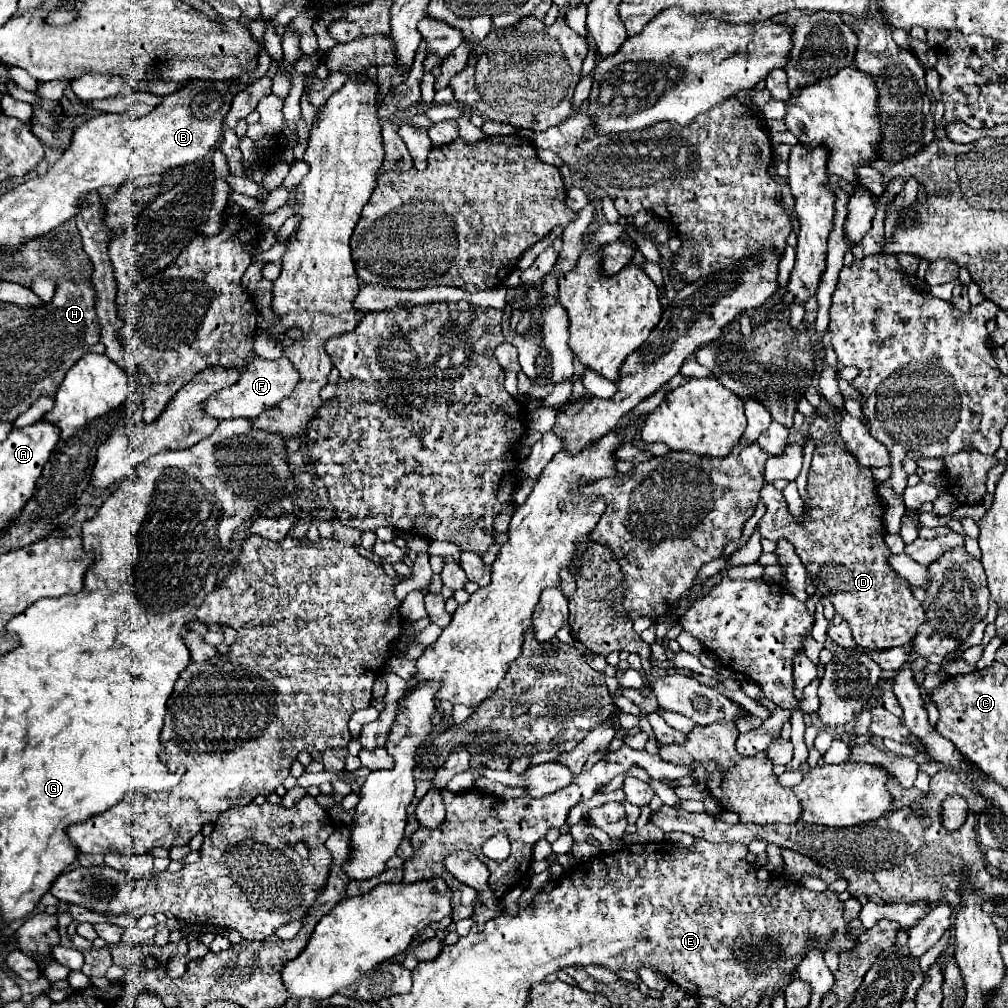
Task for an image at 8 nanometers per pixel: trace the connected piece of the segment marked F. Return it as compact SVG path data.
M254 357L252 361L248 361L246 371L240 375L238 383L222 389L218 393L214 393L206 403L204 409L208 415L216 417L216 419L236 419L236 417L258 417L262 411L278 405L284 397L288 397L292 393L292 389L296 387L298 381L298 373L296 369L292 369L292 361L288 361L288 357L280 357L280 359L262 359L262 357Z

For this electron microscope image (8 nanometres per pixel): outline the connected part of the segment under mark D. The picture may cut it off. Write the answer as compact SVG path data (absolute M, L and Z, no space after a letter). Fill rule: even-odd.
M818 445L812 457L812 469L808 473L808 493L812 497L808 519L792 519L782 493L774 485L766 483L760 493L766 513L758 523L758 531L764 539L778 541L780 537L784 537L794 543L796 555L802 559L814 585L832 601L836 613L840 613L844 621L848 621L856 645L868 649L892 649L912 641L918 627L924 623L924 609L916 601L910 583L898 577L888 565L890 551L884 545L884 509L878 501L874 487L876 485L870 469L860 465L856 457L852 457L852 453L848 453L840 445Z

